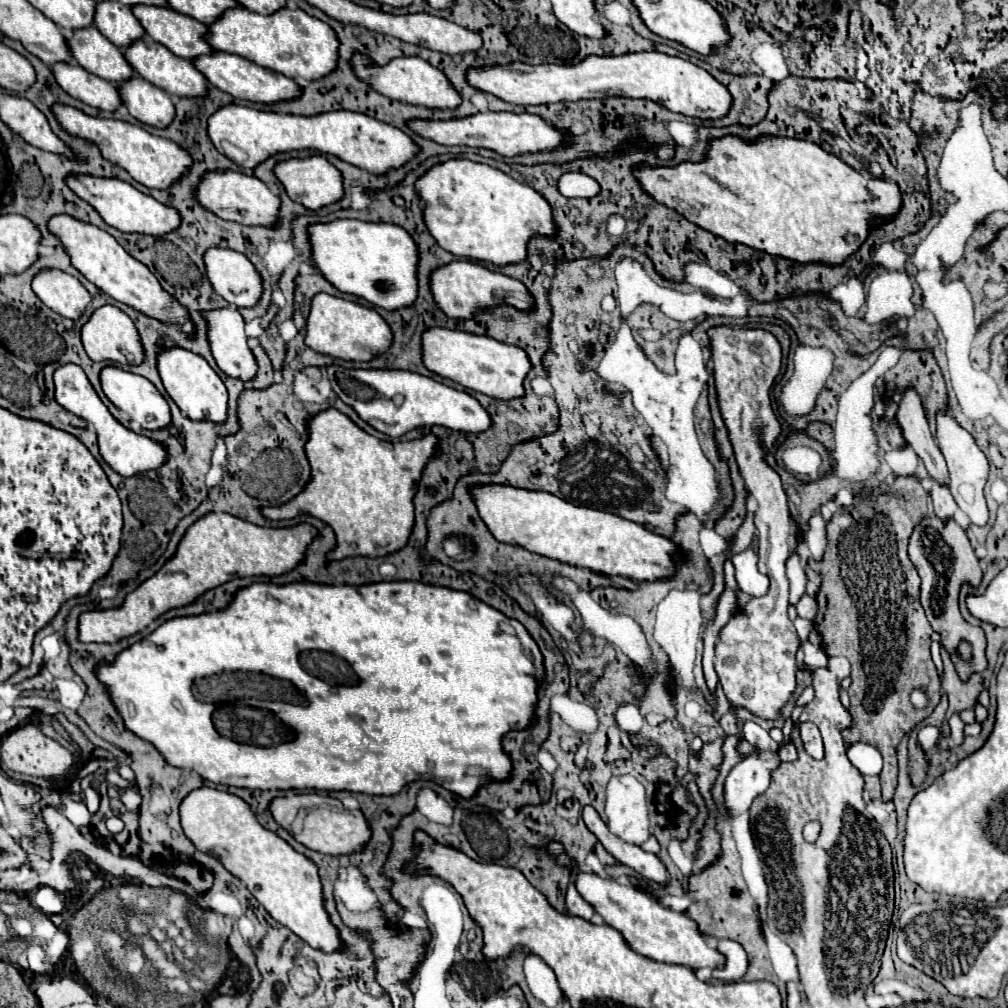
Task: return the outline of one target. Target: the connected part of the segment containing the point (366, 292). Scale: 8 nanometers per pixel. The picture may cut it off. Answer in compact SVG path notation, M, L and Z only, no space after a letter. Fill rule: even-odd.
M334 220L328 224L308 224L310 234L310 256L318 272L340 292L360 296L374 306L382 306L386 310L404 308L416 298L416 244L412 236L400 226L394 224L370 224L362 220Z

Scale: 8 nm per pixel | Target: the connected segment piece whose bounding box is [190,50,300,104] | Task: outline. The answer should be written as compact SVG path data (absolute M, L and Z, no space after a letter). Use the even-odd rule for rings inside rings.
M212 50L210 54L200 54L196 58L190 60L194 64L194 68L204 74L204 78L208 80L208 84L220 88L222 92L232 94L234 98L242 98L242 100L250 100L250 102L260 102L260 104L268 104L268 102L278 102L278 100L292 100L296 96L300 96L300 86L284 76L278 74L274 70L262 68L238 54L230 54L230 52L220 52L220 50Z

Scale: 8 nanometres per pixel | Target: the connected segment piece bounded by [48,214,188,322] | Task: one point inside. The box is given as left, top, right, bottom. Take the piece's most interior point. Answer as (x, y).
(95, 253)

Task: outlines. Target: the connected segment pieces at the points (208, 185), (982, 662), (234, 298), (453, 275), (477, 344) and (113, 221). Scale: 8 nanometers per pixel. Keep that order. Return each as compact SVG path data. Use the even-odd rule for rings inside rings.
M208 170L202 174L194 198L204 210L214 212L222 220L232 220L238 224L250 224L250 226L274 226L276 216L278 216L278 206L280 198L268 190L268 186L254 178L246 176L242 172L234 170Z
M924 516L914 526L914 532L912 532L910 544L908 544L908 556L922 580L920 604L926 612L928 622L932 624L932 630L942 636L942 646L952 654L952 660L956 660L956 670L960 672L960 676L968 676L968 672L982 672L986 668L984 632L980 626L970 626L958 610L958 592L960 592L962 582L970 582L972 586L978 586L982 580L980 560L976 558L966 532L956 524L954 518L940 520L938 516ZM960 640L968 640L972 644L974 656L968 664L964 664L964 660L954 656L956 644Z
M212 246L204 252L204 266L208 282L226 302L246 308L258 302L262 280L244 254Z
M452 260L446 266L434 268L430 274L430 290L436 306L450 318L470 318L472 314L476 314L476 310L500 302L512 304L516 308L530 308L532 304L532 296L528 294L522 282L504 276L500 272L492 272L480 266L478 262L468 262L468 260Z
M426 328L422 332L422 364L430 372L450 378L464 388L502 400L524 396L522 380L530 370L530 360L522 348L502 344L488 336L476 336L450 328Z
M70 174L66 176L68 188L82 200L86 200L100 216L102 220L118 228L122 232L138 232L138 234L152 234L152 236L162 236L180 224L180 216L174 208L168 208L154 200L148 194L142 194L134 186L130 186L124 180L118 178L98 178L98 176L88 176L88 174Z

